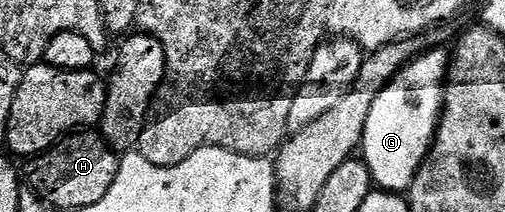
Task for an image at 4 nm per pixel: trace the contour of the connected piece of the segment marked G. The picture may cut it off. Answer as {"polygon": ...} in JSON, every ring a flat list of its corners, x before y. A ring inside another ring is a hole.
{"polygon":[[441,48,434,52,422,51,386,84,379,98,375,98,375,106,371,106,371,114,367,114,360,151,378,189,408,193,419,166,433,147,433,135,437,132,437,121,441,118,443,89,450,59,450,53]]}

